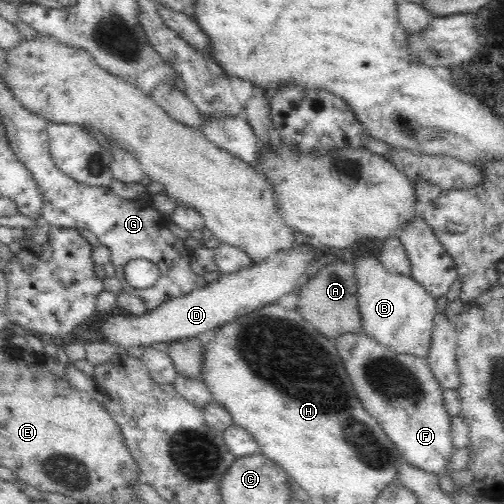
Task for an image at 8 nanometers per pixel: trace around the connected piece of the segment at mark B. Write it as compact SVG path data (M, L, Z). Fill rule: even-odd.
M372 251L366 256L358 256L352 264L358 284L356 296L361 332L394 352L424 359L430 350L433 321L438 314L434 296L411 277L384 269Z

